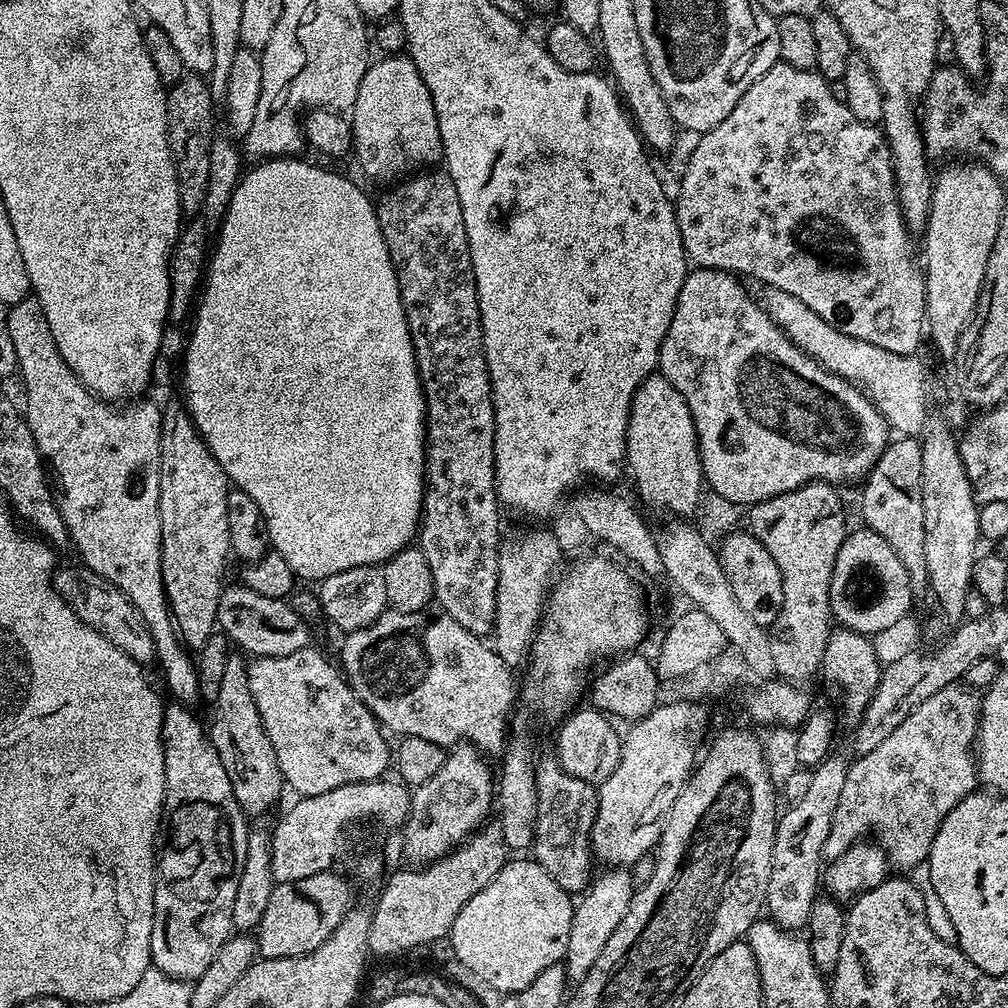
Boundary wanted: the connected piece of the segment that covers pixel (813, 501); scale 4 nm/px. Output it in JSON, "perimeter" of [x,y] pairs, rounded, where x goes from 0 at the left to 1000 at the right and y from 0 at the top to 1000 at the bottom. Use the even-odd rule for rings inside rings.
{"perimeter":[[[816,478],[798,480],[792,486],[772,490],[763,496],[757,496],[741,505],[742,520],[747,532],[764,546],[764,554],[772,558],[776,569],[776,605],[770,616],[762,623],[764,646],[768,649],[770,671],[783,677],[798,677],[814,666],[819,649],[821,635],[827,626],[825,602],[823,601],[823,573],[827,569],[827,554],[837,533],[843,527],[843,520],[837,517],[837,500],[828,483]]]}

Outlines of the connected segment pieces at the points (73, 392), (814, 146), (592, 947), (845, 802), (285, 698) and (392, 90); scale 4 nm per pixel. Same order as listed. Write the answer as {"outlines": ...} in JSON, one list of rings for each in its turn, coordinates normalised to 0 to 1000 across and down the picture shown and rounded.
{"outlines":[[[[34,296],[23,298],[8,306],[8,326],[10,327],[10,339],[14,339],[18,373],[24,376],[24,401],[22,397],[22,408],[30,423],[30,431],[34,431],[34,438],[40,447],[40,454],[44,457],[47,467],[50,469],[52,491],[55,492],[56,501],[62,510],[62,518],[65,518],[65,526],[67,527],[70,543],[75,543],[76,550],[83,555],[80,556],[82,563],[87,563],[101,573],[105,573],[110,579],[117,581],[117,585],[121,585],[121,589],[125,589],[125,593],[129,593],[133,605],[137,605],[141,617],[149,627],[149,633],[153,635],[153,641],[155,642],[154,658],[156,660],[159,659],[159,667],[163,670],[163,675],[167,678],[168,685],[171,686],[170,693],[184,700],[189,699],[189,694],[193,695],[198,689],[194,657],[191,648],[188,646],[183,636],[179,634],[178,627],[175,626],[175,617],[172,615],[171,607],[167,603],[167,594],[165,593],[163,578],[161,577],[161,518],[157,510],[160,402],[158,400],[155,402],[151,397],[139,395],[134,399],[128,400],[126,402],[126,404],[128,403],[127,406],[123,406],[123,403],[116,403],[114,400],[92,393],[90,387],[75,374],[73,367],[69,367],[69,363],[65,363],[62,351],[58,351],[58,343],[50,331],[50,319],[46,319],[46,312],[42,312],[42,304]]],[[[772,62],[756,73],[732,97],[728,109],[712,121],[712,125],[697,132],[694,139],[687,147],[683,155],[683,164],[675,175],[675,191],[670,191],[669,205],[673,216],[673,228],[677,232],[679,251],[684,259],[692,266],[711,266],[717,270],[725,270],[735,276],[747,274],[755,278],[755,283],[780,288],[780,292],[788,292],[792,300],[800,300],[812,315],[823,319],[835,331],[843,331],[843,335],[851,335],[855,339],[867,339],[867,343],[875,343],[875,347],[883,347],[885,351],[904,353],[912,350],[913,336],[919,333],[919,314],[917,312],[917,275],[911,272],[911,262],[905,259],[906,231],[897,225],[895,208],[889,195],[889,178],[885,168],[885,154],[881,148],[881,140],[877,132],[868,123],[860,123],[841,108],[837,100],[827,97],[825,84],[813,71],[800,67],[789,67],[783,63]]],[[[607,859],[594,869],[595,866],[584,876],[581,884],[567,902],[565,927],[558,953],[564,973],[567,974],[574,974],[577,970],[581,970],[581,966],[585,966],[585,958],[589,958],[593,946],[597,946],[597,938],[601,938],[605,927],[609,927],[613,915],[621,911],[621,903],[627,894],[629,882],[626,864],[615,859]]],[[[955,678],[935,681],[931,688],[923,688],[923,692],[914,694],[899,716],[895,716],[895,720],[891,720],[875,740],[867,740],[867,744],[850,749],[850,754],[842,757],[839,776],[835,779],[835,792],[831,792],[823,827],[819,827],[818,854],[839,847],[845,837],[854,836],[860,830],[857,829],[860,825],[870,829],[866,830],[881,848],[881,856],[886,862],[905,863],[920,854],[927,827],[931,827],[931,819],[935,819],[938,808],[942,808],[954,792],[969,785],[970,754],[965,742],[972,725],[972,695],[973,691]]],[[[307,641],[296,645],[292,649],[283,651],[256,651],[246,659],[246,672],[248,673],[248,688],[252,688],[252,700],[256,700],[256,708],[260,712],[260,720],[264,724],[264,732],[268,732],[268,740],[272,740],[272,748],[276,752],[276,760],[282,769],[283,779],[294,785],[295,791],[323,788],[323,784],[331,784],[340,778],[362,778],[364,774],[376,774],[387,762],[387,738],[381,735],[382,723],[376,714],[360,696],[353,691],[351,685],[341,673],[341,668],[332,658],[329,659],[317,647],[313,647],[313,642]]],[[[385,54],[377,59],[381,60],[375,61],[374,63],[373,61],[366,63],[359,77],[359,85],[355,85],[355,97],[347,108],[351,156],[353,155],[358,169],[367,178],[393,181],[426,165],[436,164],[440,154],[440,146],[435,133],[431,101],[427,97],[427,89],[419,73],[415,73],[415,65],[411,65],[411,62],[401,54]]]]}

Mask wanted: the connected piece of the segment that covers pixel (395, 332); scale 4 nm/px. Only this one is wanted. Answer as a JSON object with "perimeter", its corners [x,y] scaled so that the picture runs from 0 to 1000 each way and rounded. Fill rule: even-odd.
{"perimeter":[[[275,155],[269,159],[259,159],[251,162],[250,168],[243,170],[237,181],[234,182],[232,192],[228,196],[228,204],[224,208],[222,218],[218,222],[217,230],[212,234],[212,245],[208,250],[208,257],[204,262],[204,273],[200,279],[200,289],[196,294],[196,301],[192,306],[194,318],[190,321],[190,329],[186,330],[185,340],[183,342],[183,352],[181,354],[181,381],[183,377],[183,393],[181,400],[187,407],[188,413],[190,414],[192,423],[198,428],[198,434],[201,435],[208,450],[220,462],[220,466],[226,472],[227,477],[237,487],[248,490],[252,494],[256,506],[260,506],[262,521],[266,527],[266,539],[280,554],[284,554],[284,562],[299,576],[311,575],[316,577],[327,573],[336,567],[342,567],[355,562],[377,562],[395,546],[406,543],[414,535],[415,525],[417,522],[417,504],[421,500],[421,388],[417,382],[417,372],[413,366],[413,352],[411,343],[407,335],[407,327],[403,319],[403,312],[399,304],[397,295],[397,285],[393,269],[389,263],[387,252],[383,248],[383,240],[379,236],[377,221],[373,215],[373,204],[370,195],[365,195],[355,184],[349,179],[344,179],[341,175],[336,175],[333,171],[328,171],[325,167],[316,167],[313,163],[305,163],[298,157],[287,157],[285,155]]]}

